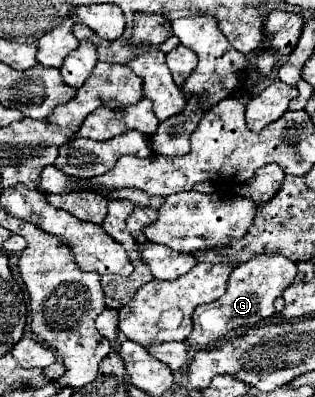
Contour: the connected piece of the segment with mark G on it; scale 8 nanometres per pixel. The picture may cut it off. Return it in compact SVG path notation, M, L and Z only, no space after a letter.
M262 252L260 256L252 256L252 260L236 266L228 278L226 292L210 302L202 304L194 310L192 322L194 330L188 336L188 344L198 348L210 348L220 340L226 340L234 330L244 330L248 326L256 326L258 322L274 316L274 298L282 296L282 290L292 284L296 276L296 264L286 256L268 256Z

